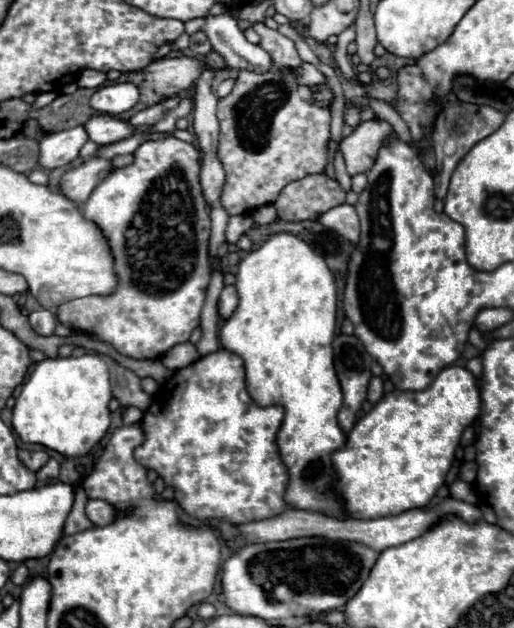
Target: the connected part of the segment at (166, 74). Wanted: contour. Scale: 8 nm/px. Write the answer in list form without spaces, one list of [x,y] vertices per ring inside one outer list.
[[[212,51],[212,53],[206,57],[204,63],[198,61],[198,59],[190,59],[190,57],[164,57],[164,59],[152,61],[148,67],[144,67],[144,69],[140,69],[140,71],[136,71],[136,73],[128,73],[128,81],[132,81],[132,83],[136,83],[136,85],[140,87],[140,101],[138,101],[130,111],[122,113],[120,117],[122,117],[122,119],[130,119],[134,113],[142,111],[142,109],[146,109],[146,107],[150,107],[150,105],[156,105],[156,103],[160,103],[160,101],[166,99],[166,97],[178,95],[180,91],[186,91],[186,89],[198,79],[198,75],[202,73],[202,67],[204,67],[204,65],[210,65],[210,67],[214,67],[214,69],[222,69],[222,67],[224,67],[222,57],[220,57],[216,51]]]

